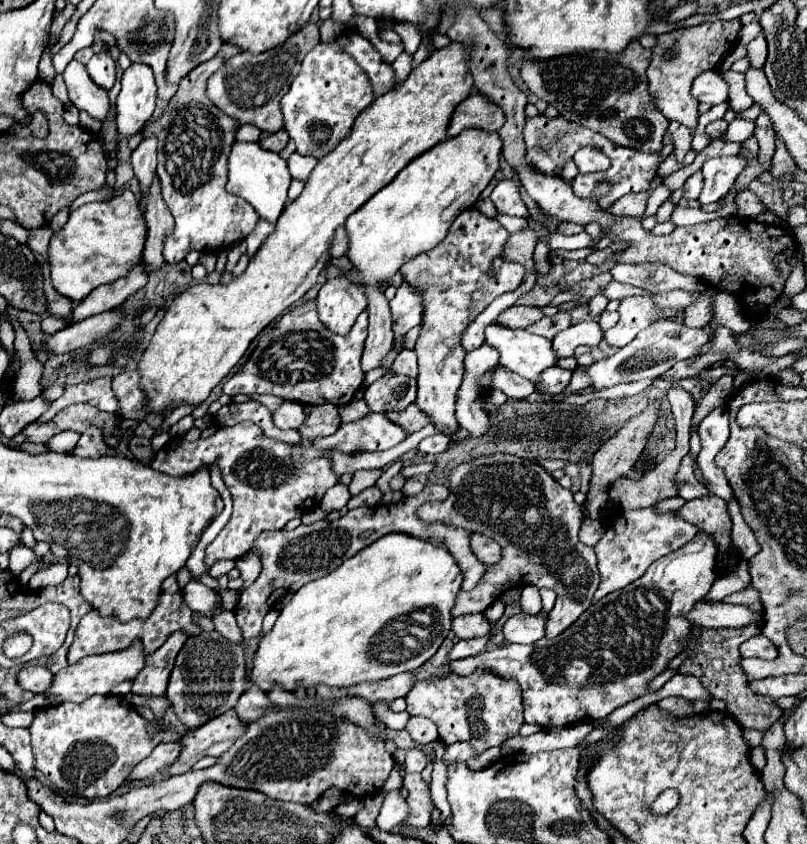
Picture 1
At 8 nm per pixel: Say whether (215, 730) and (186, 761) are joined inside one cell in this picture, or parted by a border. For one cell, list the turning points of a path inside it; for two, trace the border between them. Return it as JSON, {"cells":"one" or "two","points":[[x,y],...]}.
{"cells":"one","points":[[208,729]]}

